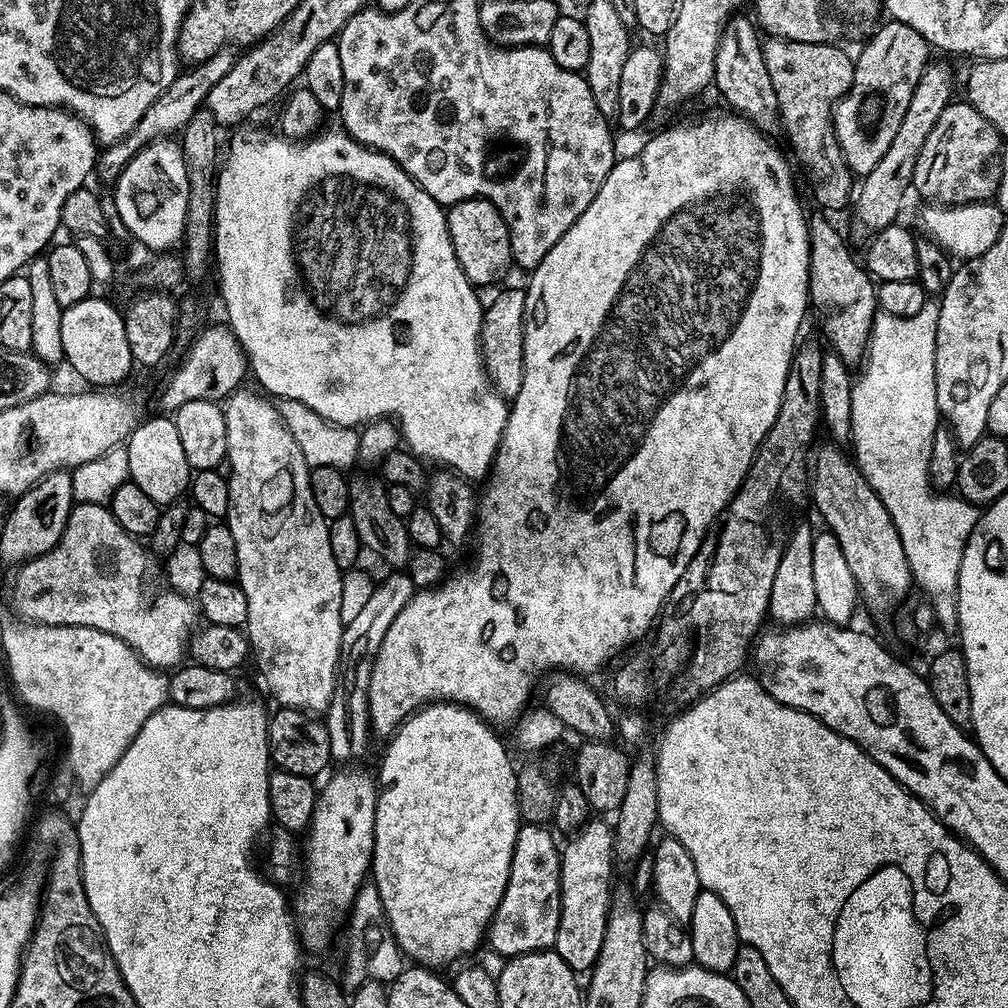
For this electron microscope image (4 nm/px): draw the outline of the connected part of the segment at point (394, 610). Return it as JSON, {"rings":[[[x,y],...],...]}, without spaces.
{"rings":[[[392,570],[384,581],[377,583],[367,599],[366,606],[363,607],[359,615],[351,622],[344,625],[342,634],[342,646],[340,647],[340,664],[336,667],[336,689],[332,695],[332,701],[326,713],[326,725],[330,738],[330,750],[333,761],[348,760],[344,762],[356,762],[359,756],[364,756],[368,752],[368,739],[373,739],[374,733],[370,722],[370,710],[368,709],[368,687],[370,686],[370,674],[372,673],[372,663],[382,646],[382,638],[386,638],[386,630],[390,630],[390,622],[398,618],[402,606],[410,602],[410,598],[417,593],[414,582],[408,576],[407,571]]]}

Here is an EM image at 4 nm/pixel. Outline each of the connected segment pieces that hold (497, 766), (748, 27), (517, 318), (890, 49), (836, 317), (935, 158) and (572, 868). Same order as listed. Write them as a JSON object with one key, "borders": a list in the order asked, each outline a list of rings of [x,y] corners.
{"borders":[[[[433,702],[412,713],[401,724],[400,729],[387,741],[388,749],[384,752],[384,761],[380,764],[378,780],[383,787],[376,798],[376,833],[374,834],[374,850],[372,851],[371,875],[382,894],[382,906],[386,906],[386,918],[390,922],[390,930],[398,942],[401,952],[409,961],[433,970],[440,970],[443,964],[455,965],[463,961],[479,944],[486,940],[488,924],[492,921],[498,902],[502,902],[502,894],[506,890],[506,882],[510,878],[512,855],[516,845],[516,835],[522,823],[520,803],[516,797],[517,769],[512,769],[512,760],[504,749],[502,741],[496,737],[497,729],[486,720],[481,720],[477,712],[465,708],[462,704]]],[[[738,14],[725,25],[715,54],[714,88],[722,94],[731,111],[749,120],[765,134],[781,127],[778,98],[766,69],[762,40],[755,23]]],[[[504,288],[492,301],[487,301],[480,331],[480,353],[484,355],[484,368],[492,385],[505,400],[516,399],[522,390],[524,377],[524,315],[526,314],[526,291],[520,288]]],[[[894,19],[887,23],[873,34],[872,41],[861,50],[860,57],[855,57],[854,82],[832,110],[838,146],[848,169],[860,178],[878,166],[890,142],[894,142],[894,134],[898,134],[906,106],[910,106],[910,94],[914,94],[918,78],[922,78],[930,63],[930,46],[918,30]]],[[[816,210],[808,216],[810,266],[808,267],[808,298],[813,309],[820,308],[820,324],[833,351],[849,366],[863,361],[868,351],[868,339],[878,311],[878,284],[852,257],[840,232],[827,220],[825,213]]],[[[953,102],[946,106],[946,110],[942,110],[942,114],[938,118],[938,122],[934,122],[934,128],[930,130],[930,138],[926,138],[926,146],[922,146],[922,154],[918,154],[918,166],[914,166],[914,178],[912,179],[912,188],[920,196],[925,196],[925,201],[931,202],[933,205],[958,205],[972,204],[976,201],[991,201],[995,197],[998,190],[998,182],[1000,181],[1000,150],[1002,147],[1002,137],[994,125],[982,116],[974,108],[972,104],[967,102]]],[[[592,818],[581,824],[567,837],[568,845],[563,845],[560,854],[560,917],[554,950],[577,974],[591,973],[596,965],[606,932],[608,908],[612,904],[614,828],[604,820],[607,819]]]]}

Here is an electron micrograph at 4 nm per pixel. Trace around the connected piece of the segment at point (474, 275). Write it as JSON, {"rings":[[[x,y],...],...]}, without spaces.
{"rings":[[[463,200],[447,209],[448,233],[454,246],[454,254],[458,258],[458,266],[462,266],[464,277],[473,286],[492,284],[507,274],[513,267],[510,234],[502,214],[489,200]]]}

